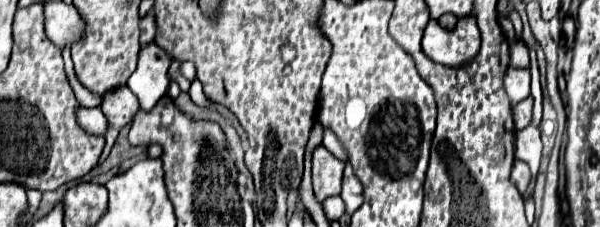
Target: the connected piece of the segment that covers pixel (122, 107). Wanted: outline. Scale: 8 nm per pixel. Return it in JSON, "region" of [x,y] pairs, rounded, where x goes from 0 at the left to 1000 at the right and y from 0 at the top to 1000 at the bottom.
{"region":[[[195,383],[192,401],[182,401],[172,419],[172,480],[180,533],[180,568],[175,604],[175,643],[163,727],[180,692],[198,577],[222,533],[222,507],[232,489],[228,427],[215,401],[215,383]]]}

